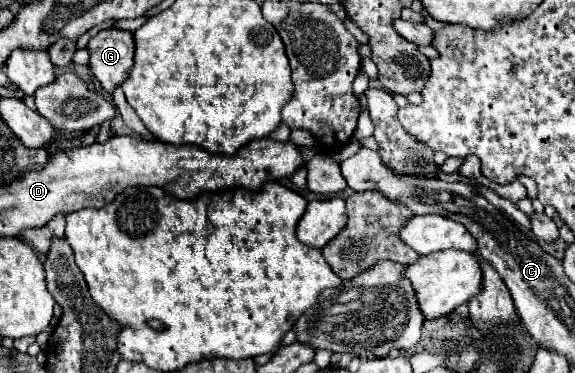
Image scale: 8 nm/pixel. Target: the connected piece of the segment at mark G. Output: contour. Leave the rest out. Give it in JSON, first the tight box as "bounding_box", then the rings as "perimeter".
{"bounding_box":[86,29,134,93],"perimeter":[[[104,29],[94,35],[86,49],[90,51],[88,67],[92,75],[98,79],[100,87],[106,93],[114,93],[116,87],[128,79],[128,71],[132,67],[134,57],[134,41],[132,33],[118,29]]]}

